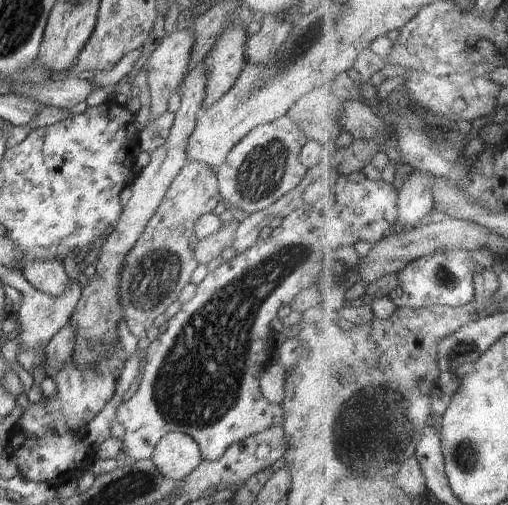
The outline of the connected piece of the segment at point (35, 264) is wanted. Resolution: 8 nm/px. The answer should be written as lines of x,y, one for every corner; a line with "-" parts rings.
34,259
21,272
32,287
48,295
58,297
68,289
70,277
58,259

